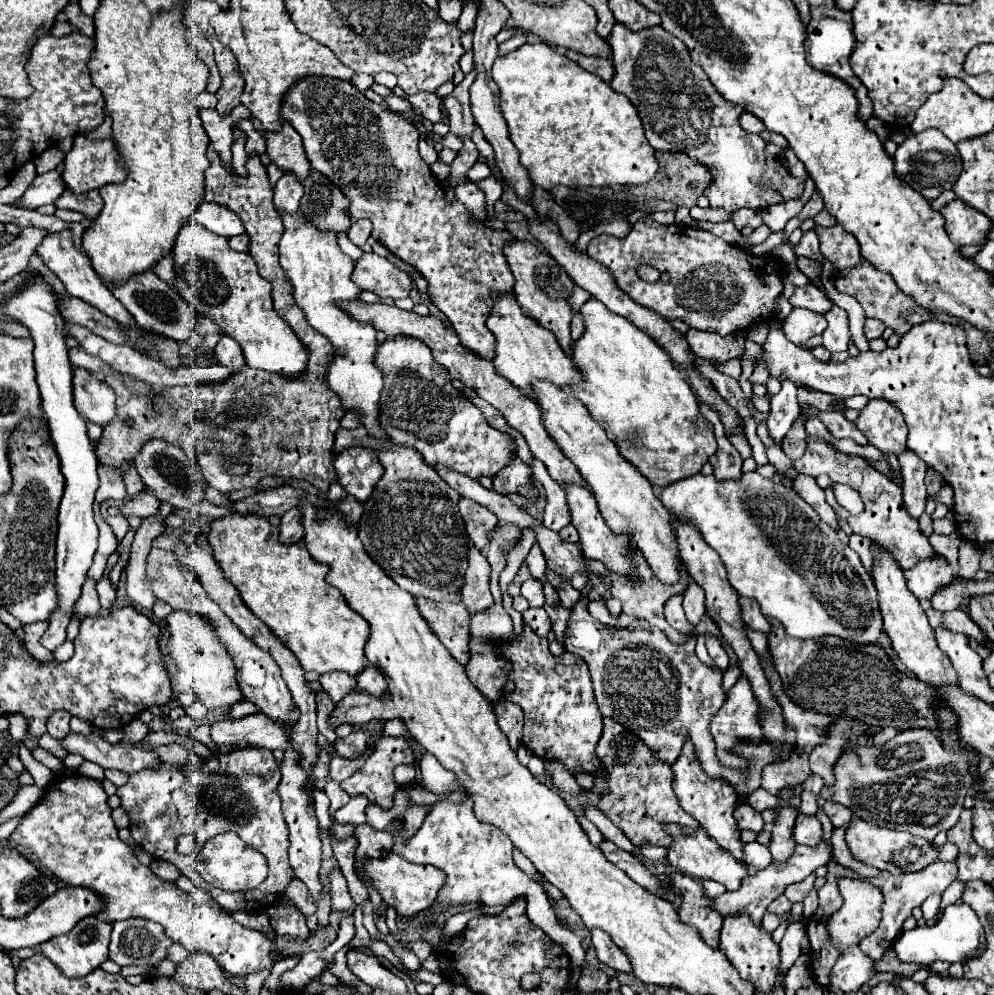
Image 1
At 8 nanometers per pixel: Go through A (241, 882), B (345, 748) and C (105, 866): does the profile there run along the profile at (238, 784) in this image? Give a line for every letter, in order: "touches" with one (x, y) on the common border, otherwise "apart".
A: touches (248, 845)
B: apart
C: touches (216, 901)

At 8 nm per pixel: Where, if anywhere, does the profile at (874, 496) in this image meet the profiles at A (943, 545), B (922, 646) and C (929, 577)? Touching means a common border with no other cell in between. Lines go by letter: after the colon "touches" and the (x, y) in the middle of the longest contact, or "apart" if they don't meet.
A: touches (932, 546)
B: touches (890, 553)
C: touches (921, 561)

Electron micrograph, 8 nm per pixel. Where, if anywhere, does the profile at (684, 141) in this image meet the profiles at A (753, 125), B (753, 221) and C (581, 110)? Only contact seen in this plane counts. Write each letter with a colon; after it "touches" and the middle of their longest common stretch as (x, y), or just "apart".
A: touches (743, 127)
B: touches (747, 208)
C: touches (637, 112)

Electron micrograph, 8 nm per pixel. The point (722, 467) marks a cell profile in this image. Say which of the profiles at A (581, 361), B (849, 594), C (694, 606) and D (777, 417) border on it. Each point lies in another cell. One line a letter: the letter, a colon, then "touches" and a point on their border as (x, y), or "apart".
A: touches (713, 431)
B: touches (725, 479)
C: apart
D: apart

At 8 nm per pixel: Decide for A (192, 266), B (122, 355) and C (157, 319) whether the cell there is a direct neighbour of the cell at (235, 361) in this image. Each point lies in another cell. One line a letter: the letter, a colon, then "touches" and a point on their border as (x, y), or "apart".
A: touches (238, 345)
B: touches (224, 366)
C: apart

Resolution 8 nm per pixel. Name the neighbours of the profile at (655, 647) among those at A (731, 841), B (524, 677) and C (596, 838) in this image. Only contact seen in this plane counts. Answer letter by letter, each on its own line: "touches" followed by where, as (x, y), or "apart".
A: touches (694, 749)
B: touches (591, 679)
C: apart

